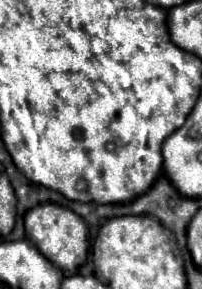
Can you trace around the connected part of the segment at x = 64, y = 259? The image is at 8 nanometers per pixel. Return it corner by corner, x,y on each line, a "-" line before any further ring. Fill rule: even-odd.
43,203
33,207
25,215
25,233
27,241
33,243
49,261
53,261
53,265
63,271
75,273
87,259
91,245
87,225
77,213
67,207
56,203

